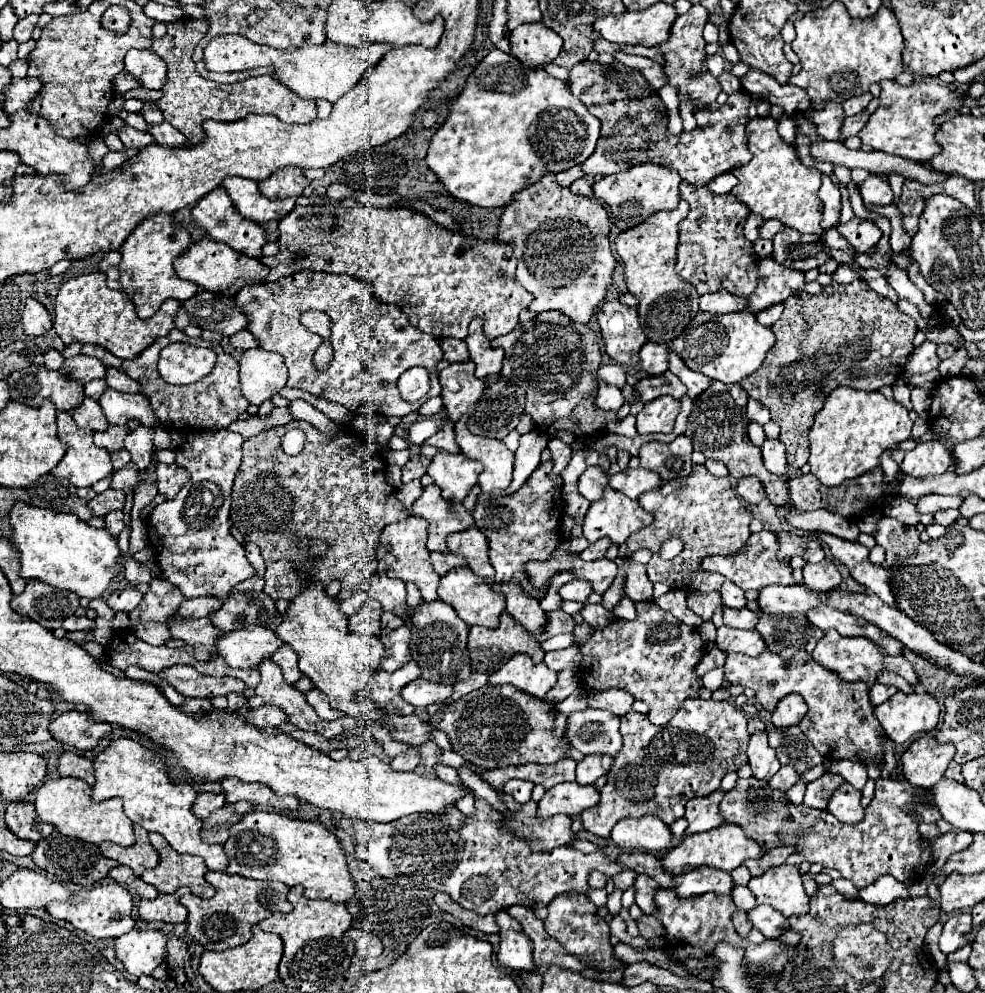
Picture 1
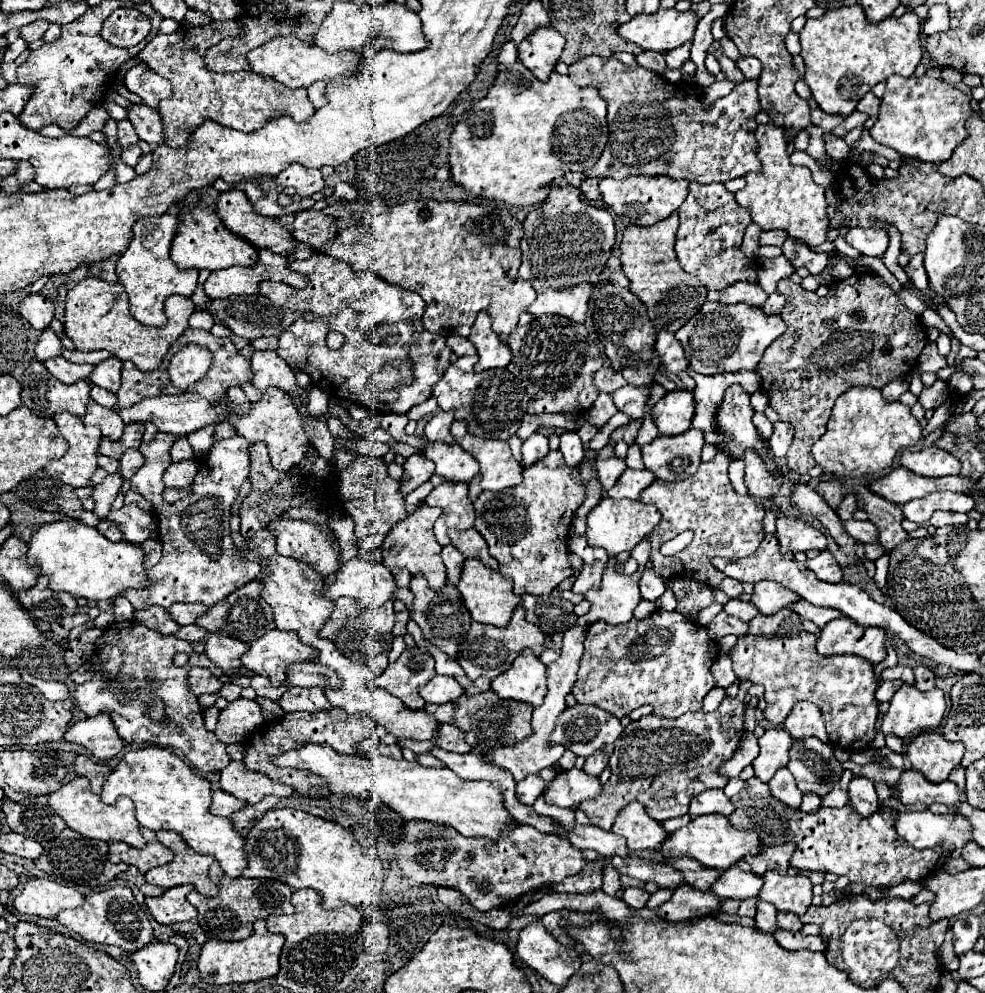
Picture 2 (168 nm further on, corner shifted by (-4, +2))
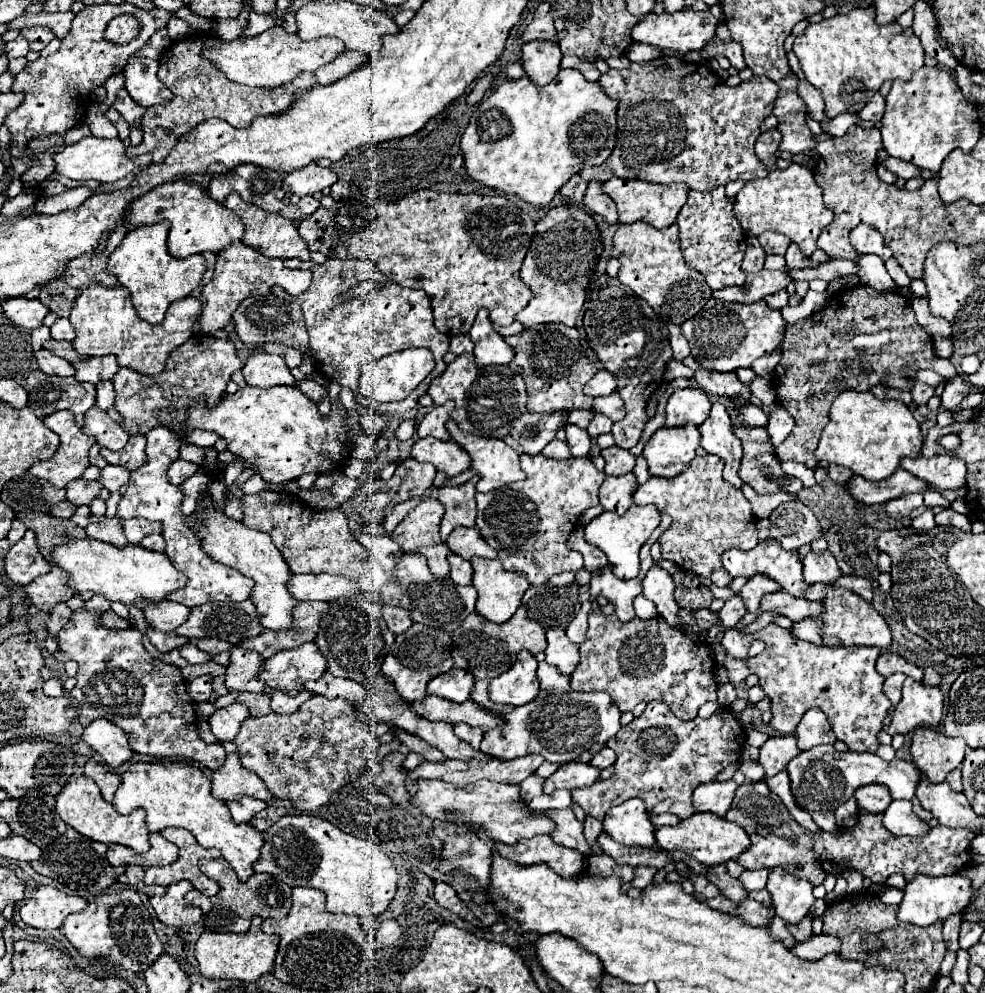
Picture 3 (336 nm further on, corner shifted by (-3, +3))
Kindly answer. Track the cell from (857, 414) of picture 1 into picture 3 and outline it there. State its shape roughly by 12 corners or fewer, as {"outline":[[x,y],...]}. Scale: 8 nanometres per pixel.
{"outline":[[843,390],[815,450],[885,480],[923,434],[899,400]]}

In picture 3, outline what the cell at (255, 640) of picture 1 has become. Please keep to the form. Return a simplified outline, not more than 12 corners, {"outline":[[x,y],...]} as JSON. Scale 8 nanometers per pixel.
{"outline":[[317,644],[277,650],[259,678],[297,696],[327,662]]}

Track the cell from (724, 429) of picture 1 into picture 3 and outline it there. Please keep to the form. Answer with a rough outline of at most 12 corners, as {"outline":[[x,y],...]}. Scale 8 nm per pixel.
{"outline":[[699,370],[695,382],[703,392],[749,404],[749,386],[733,372]]}

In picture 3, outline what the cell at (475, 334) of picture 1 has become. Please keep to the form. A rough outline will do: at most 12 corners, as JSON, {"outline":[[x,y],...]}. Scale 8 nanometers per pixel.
{"outline":[[485,308],[469,336],[475,364],[509,364],[513,348],[495,332]]}

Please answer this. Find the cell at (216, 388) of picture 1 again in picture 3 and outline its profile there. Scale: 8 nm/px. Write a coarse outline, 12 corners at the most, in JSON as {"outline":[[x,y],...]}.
{"outline":[[191,336],[165,370],[119,368],[115,408],[129,434],[157,426],[157,408],[209,404],[243,362],[231,340]]}

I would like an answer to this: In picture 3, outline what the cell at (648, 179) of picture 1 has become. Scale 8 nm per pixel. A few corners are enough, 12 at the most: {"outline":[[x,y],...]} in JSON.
{"outline":[[609,178],[619,224],[661,230],[687,200],[685,184]]}

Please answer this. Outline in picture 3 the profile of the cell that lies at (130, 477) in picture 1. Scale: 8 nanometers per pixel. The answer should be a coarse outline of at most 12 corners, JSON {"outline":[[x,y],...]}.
{"outline":[[73,480],[67,500],[89,506],[103,490],[97,480]]}

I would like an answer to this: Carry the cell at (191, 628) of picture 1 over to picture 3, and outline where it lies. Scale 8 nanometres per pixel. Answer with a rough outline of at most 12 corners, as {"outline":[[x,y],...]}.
{"outline":[[231,646],[225,684],[233,692],[263,692],[261,656]]}

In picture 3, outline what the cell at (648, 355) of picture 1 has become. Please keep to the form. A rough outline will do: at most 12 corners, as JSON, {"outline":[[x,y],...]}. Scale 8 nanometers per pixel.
{"outline":[[669,326],[669,342],[673,358],[683,360],[689,356],[689,344],[681,328]]}

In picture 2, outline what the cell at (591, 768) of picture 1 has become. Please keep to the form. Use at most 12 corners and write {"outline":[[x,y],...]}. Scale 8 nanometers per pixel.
{"outline":[[612,745],[586,759],[584,771],[600,775],[608,767]]}

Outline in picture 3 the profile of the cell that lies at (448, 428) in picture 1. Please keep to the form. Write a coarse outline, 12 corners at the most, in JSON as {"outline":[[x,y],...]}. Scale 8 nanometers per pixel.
{"outline":[[453,404],[435,406],[417,426],[419,438],[451,440],[445,428]]}

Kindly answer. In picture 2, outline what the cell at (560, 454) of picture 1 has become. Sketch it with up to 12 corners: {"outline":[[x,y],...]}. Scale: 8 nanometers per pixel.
{"outline":[[564,431],[560,441],[568,467],[584,459],[578,433]]}

